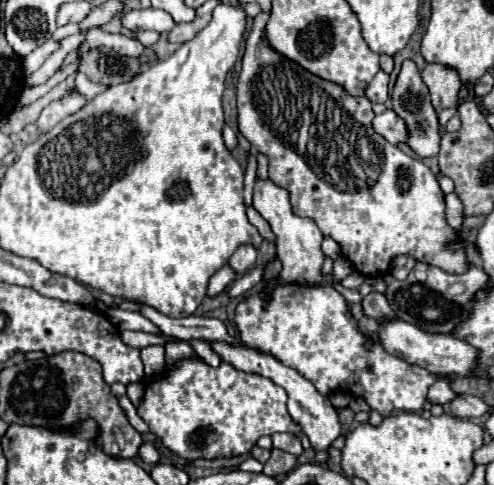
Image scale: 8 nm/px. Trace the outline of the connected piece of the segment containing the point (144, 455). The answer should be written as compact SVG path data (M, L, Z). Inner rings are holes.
M142 443L140 451L138 451L138 457L140 457L144 463L150 463L150 465L156 465L156 463L158 463L158 451L154 449L152 443Z

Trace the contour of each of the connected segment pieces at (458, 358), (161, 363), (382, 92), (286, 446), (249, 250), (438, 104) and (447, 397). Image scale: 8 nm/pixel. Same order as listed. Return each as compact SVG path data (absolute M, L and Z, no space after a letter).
M390 319L378 325L378 331L374 333L378 343L388 351L390 355L396 355L412 365L420 365L432 373L438 375L458 375L458 377L470 377L470 369L476 367L476 349L468 345L466 341L460 341L452 335L442 335L442 333L426 333L420 327L400 321L400 319Z
M148 345L140 351L140 359L144 363L144 373L146 377L158 375L164 371L166 367L166 359L164 359L164 347L162 345Z
M378 71L376 77L366 87L366 97L372 103L384 103L388 99L388 75L384 71Z
M274 433L272 441L274 441L276 449L288 451L292 455L302 455L302 451L304 451L300 445L300 439L294 433Z
M240 245L240 249L236 249L228 261L234 273L246 273L248 269L254 267L254 263L256 263L256 249L252 245Z
M432 63L426 65L426 69L422 71L422 79L430 91L436 113L458 105L460 79L456 77L456 73L452 73L452 69L444 69L444 65Z
M438 379L438 381L428 389L428 395L426 395L426 399L428 399L432 405L436 405L436 403L438 403L438 405L446 405L446 403L452 403L456 397L458 397L458 393L454 393L444 379Z

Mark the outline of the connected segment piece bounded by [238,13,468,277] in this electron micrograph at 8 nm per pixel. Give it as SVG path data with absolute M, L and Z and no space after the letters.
M258 13L254 29L246 39L242 71L238 77L238 127L252 147L270 159L270 179L288 189L292 209L298 217L312 219L322 235L332 237L358 273L380 277L390 271L396 255L412 255L416 261L436 265L448 273L464 271L466 245L448 243L456 237L446 223L444 193L434 173L372 129L372 103L366 97L352 97L340 85L324 81L288 57L280 55L266 41L268 13Z

